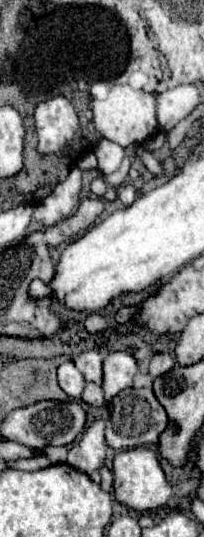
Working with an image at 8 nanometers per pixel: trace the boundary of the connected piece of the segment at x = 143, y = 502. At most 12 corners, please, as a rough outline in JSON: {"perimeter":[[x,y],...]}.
{"perimeter":[[121,451],[113,491],[137,513],[163,507],[167,483],[155,451]]}

